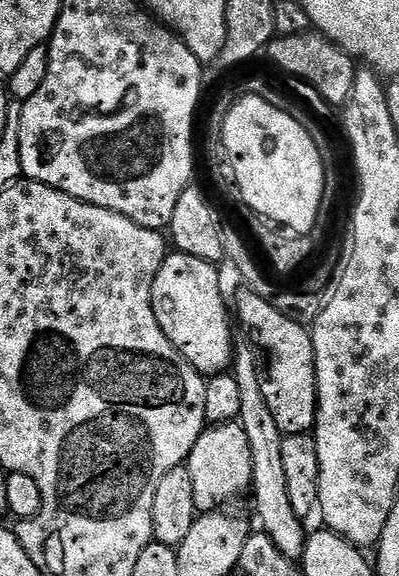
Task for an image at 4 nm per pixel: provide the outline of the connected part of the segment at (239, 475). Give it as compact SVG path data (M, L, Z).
M240 422L215 424L206 427L199 442L191 450L187 461L191 474L191 491L195 494L198 513L216 512L226 507L228 500L241 496L253 487L251 446L247 443L247 430Z

